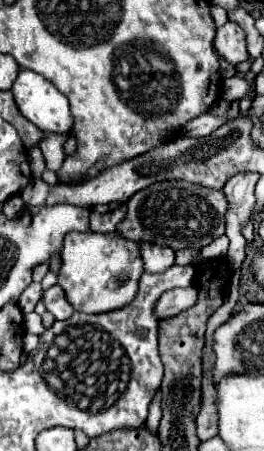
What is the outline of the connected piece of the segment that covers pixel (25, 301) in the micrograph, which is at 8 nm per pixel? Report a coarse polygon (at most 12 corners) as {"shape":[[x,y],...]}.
{"shape":[[31,282],[17,304],[21,312],[33,312],[41,298],[41,284]]}

